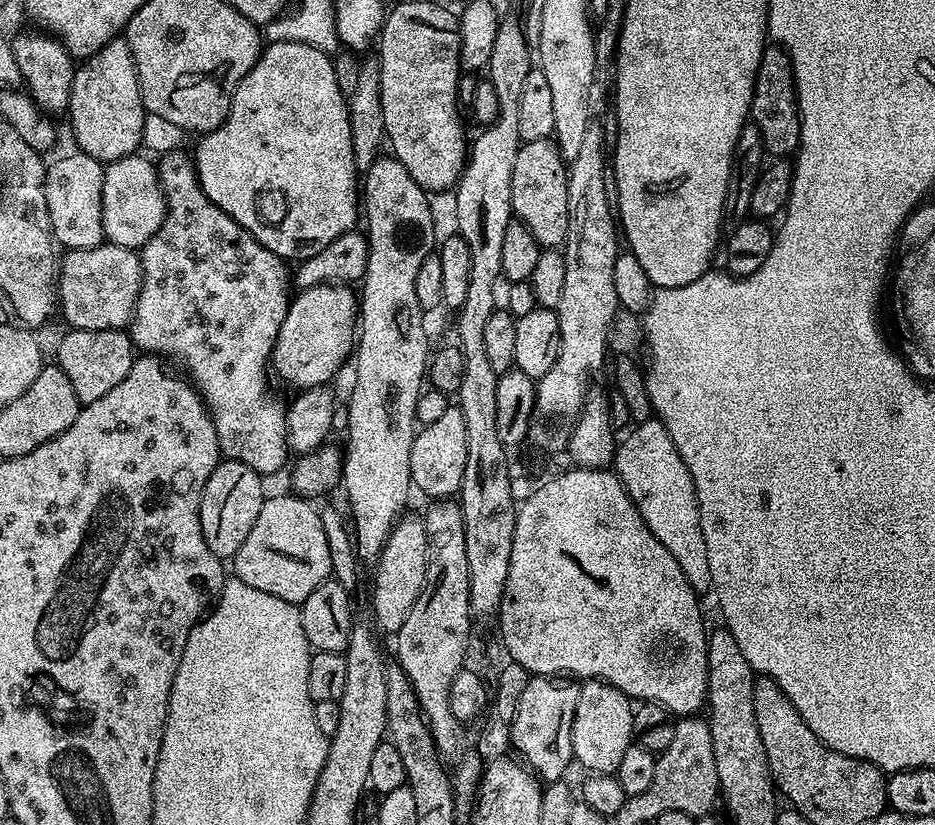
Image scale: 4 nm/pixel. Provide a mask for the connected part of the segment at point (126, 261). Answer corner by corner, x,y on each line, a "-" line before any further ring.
102,243
90,250
68,250
58,264
58,308
72,328
121,330
132,323
142,286
139,251

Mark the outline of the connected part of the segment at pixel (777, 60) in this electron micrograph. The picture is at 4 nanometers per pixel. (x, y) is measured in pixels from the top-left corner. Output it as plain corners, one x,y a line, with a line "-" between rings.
765,47
762,62
758,62
750,120
760,131
765,153
769,157
788,158
800,147
800,111
796,105
796,83
792,63
783,47

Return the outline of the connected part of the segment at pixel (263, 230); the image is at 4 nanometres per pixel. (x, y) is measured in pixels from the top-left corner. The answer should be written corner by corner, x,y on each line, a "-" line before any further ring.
278,42
269,43
261,51
260,59
242,78
242,82
236,86
236,92
232,96
232,108
228,112
228,117
221,122
213,132
205,132
199,137
194,151
194,163
198,182
214,202
234,220
238,226
242,226
256,239
266,250
281,256
285,262
299,262
318,254
318,250
326,250
334,238
342,234
353,231
357,227
356,216
358,220
358,173
354,166
354,146
350,142
350,118
348,117
349,101
342,94
338,86
336,77
336,66
333,57
322,50
314,50
314,46
306,46
302,42

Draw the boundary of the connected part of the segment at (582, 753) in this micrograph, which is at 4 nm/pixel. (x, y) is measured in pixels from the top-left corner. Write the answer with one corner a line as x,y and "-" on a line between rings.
586,680
579,685
580,693
573,716
570,742
573,744
572,759
581,764
588,774
615,773
622,754
634,743
632,731
633,701
626,694
605,680

